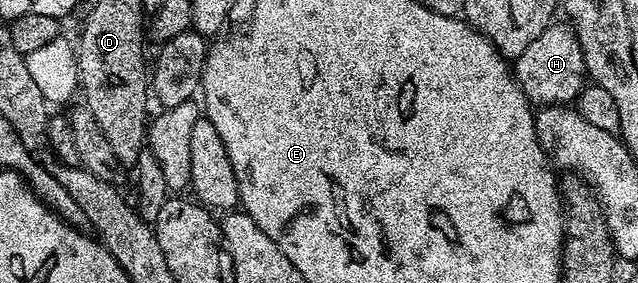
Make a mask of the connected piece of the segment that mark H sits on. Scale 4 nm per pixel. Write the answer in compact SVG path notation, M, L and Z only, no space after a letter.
M557 22L540 32L534 43L528 44L528 48L524 48L512 62L514 79L521 84L528 101L538 108L573 103L588 82L584 52L573 25Z

